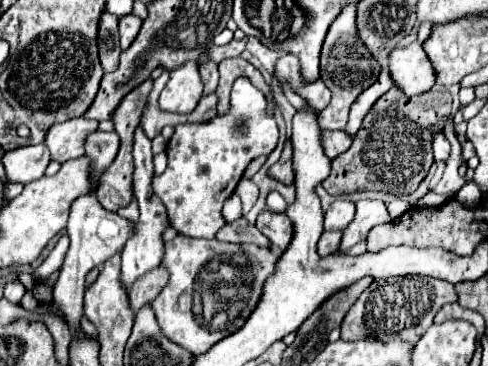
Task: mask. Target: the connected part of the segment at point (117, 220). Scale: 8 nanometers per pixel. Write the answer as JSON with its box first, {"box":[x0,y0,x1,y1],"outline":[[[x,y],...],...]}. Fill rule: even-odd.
{"box":[54,191,134,333],"outline":[[[96,191],[80,197],[78,201],[74,201],[72,209],[70,209],[70,219],[68,219],[68,237],[70,237],[70,249],[66,253],[66,259],[60,267],[60,275],[58,281],[54,285],[54,303],[68,315],[68,327],[74,333],[76,329],[80,329],[80,317],[82,317],[82,299],[84,299],[84,279],[88,275],[88,271],[92,267],[100,267],[108,257],[112,257],[114,253],[120,253],[124,243],[128,241],[128,237],[134,233],[134,225],[122,217],[118,217],[116,213],[110,213],[106,209],[102,209],[98,205],[96,199]]]}

